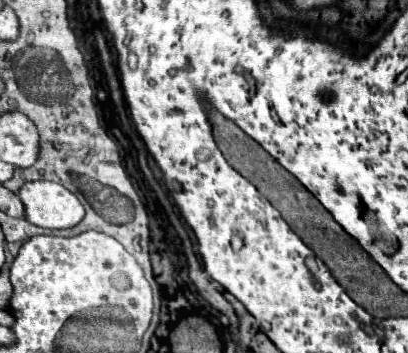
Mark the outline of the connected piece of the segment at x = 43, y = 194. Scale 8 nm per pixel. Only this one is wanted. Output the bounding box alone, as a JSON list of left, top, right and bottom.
[17,181,85,229]

